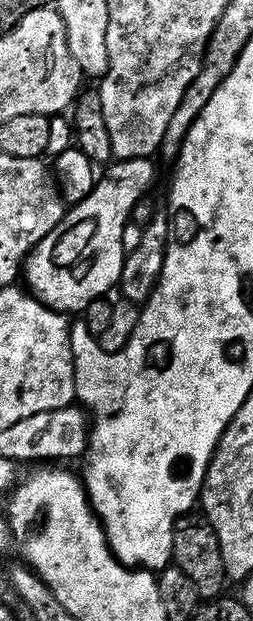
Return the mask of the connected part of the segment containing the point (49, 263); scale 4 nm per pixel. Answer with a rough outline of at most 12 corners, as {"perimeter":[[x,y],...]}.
{"perimeter":[[119,162],[22,270],[56,313],[83,314],[119,286],[128,221],[156,169]]}

